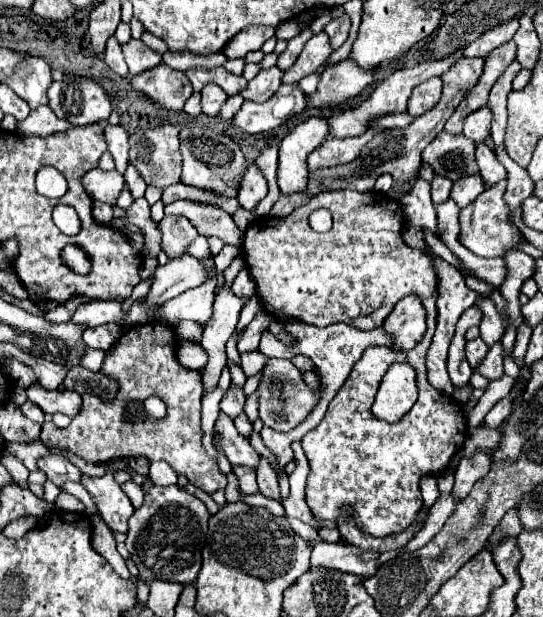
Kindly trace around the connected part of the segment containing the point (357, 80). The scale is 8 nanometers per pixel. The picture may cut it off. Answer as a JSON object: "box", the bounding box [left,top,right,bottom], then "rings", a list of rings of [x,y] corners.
{"box":[307,58,373,108],"rings":[[[353,58],[333,62],[321,74],[319,88],[309,96],[307,108],[335,108],[343,100],[357,96],[371,82],[373,70],[361,68]]]}

